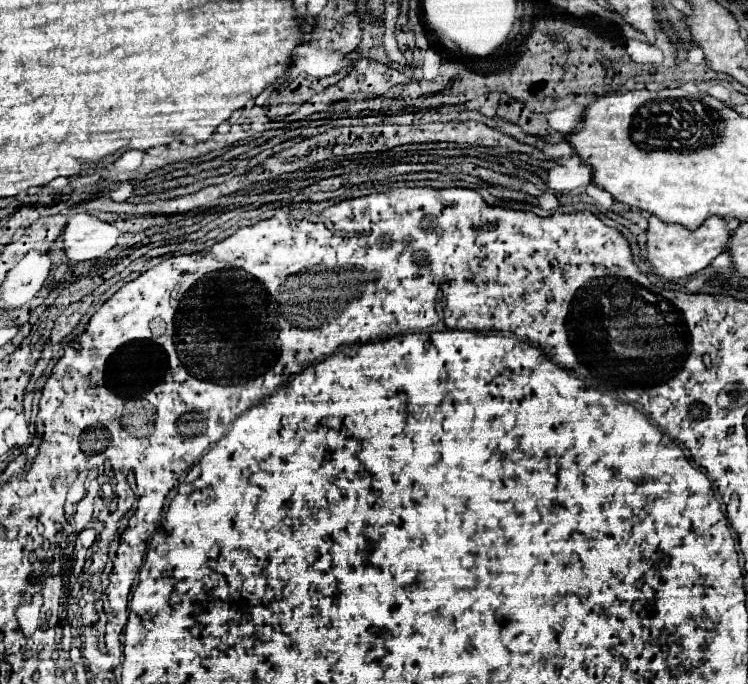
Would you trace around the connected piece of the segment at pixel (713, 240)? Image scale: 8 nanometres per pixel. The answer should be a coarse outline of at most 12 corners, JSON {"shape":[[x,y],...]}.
{"shape":[[650,216],[648,262],[668,280],[704,270],[726,250],[726,220],[698,230]]}

